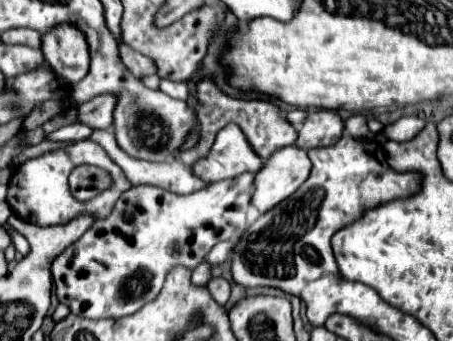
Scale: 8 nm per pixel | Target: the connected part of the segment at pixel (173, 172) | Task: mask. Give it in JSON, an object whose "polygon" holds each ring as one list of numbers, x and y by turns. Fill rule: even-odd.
{"polygon":[[95,129,91,139,97,141,111,155,111,159,117,165,121,165,121,169,125,171,127,179,133,185,141,185,141,183,157,185,161,189,169,189,169,191,181,193,181,195,187,195,187,193,193,193,193,191,205,187,205,183,201,179,197,179,191,173,191,169,177,159,169,159,163,163,149,163,149,161,129,157,125,151,119,149,115,135,111,135,109,131,103,131,103,129]]}

